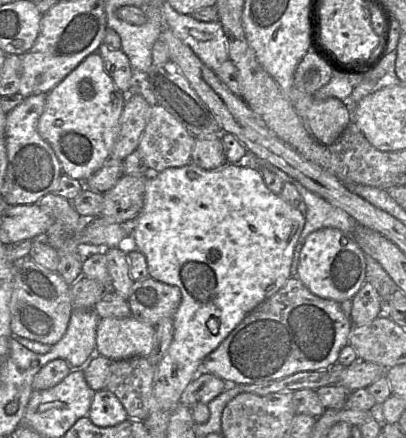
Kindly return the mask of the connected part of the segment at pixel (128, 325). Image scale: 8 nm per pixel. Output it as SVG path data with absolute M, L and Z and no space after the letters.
M133 316L127 318L102 318L99 320L96 329L95 352L111 361L139 356L147 357L152 351L154 336L154 326L141 322Z

